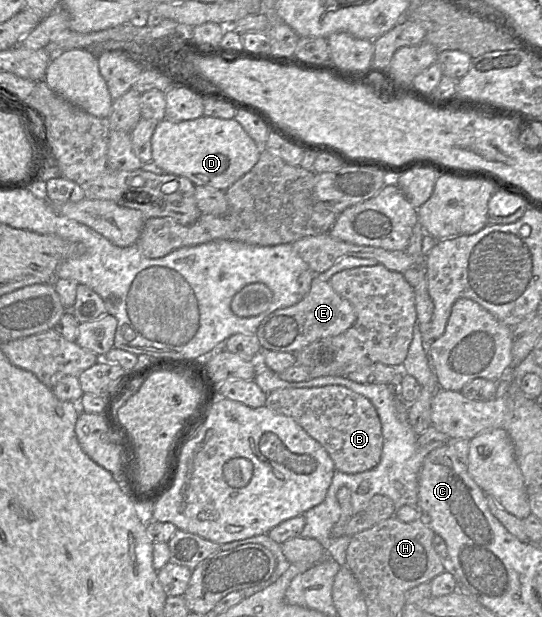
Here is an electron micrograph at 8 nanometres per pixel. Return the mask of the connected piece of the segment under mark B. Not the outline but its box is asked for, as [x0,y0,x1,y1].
[265,386,383,473]

